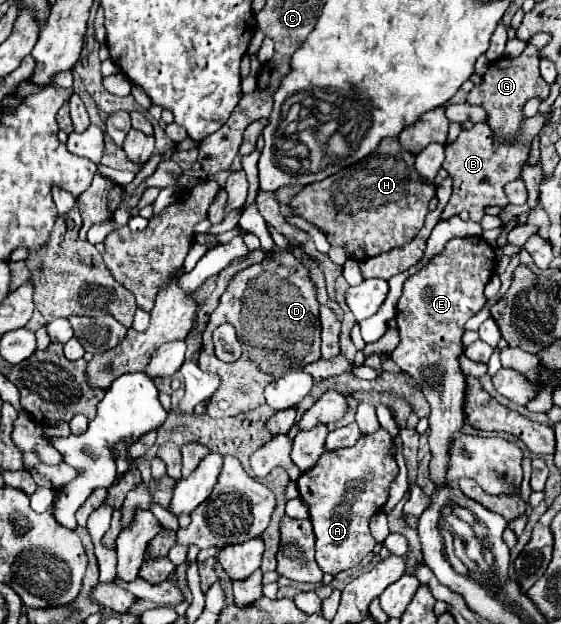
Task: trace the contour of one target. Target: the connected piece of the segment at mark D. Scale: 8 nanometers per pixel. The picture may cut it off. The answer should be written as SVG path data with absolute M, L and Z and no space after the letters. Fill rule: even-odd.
M277 247L275 251L275 259L265 259L263 263L251 265L233 277L203 331L203 349L197 365L199 369L207 369L209 373L217 373L221 377L221 385L207 405L207 413L211 417L239 415L263 405L263 389L269 383L293 369L303 369L321 357L317 291L309 281L307 269L291 253L279 251ZM221 323L231 323L239 337L249 337L249 349L247 343L243 343L243 355L235 363L223 363L213 353L211 333Z

